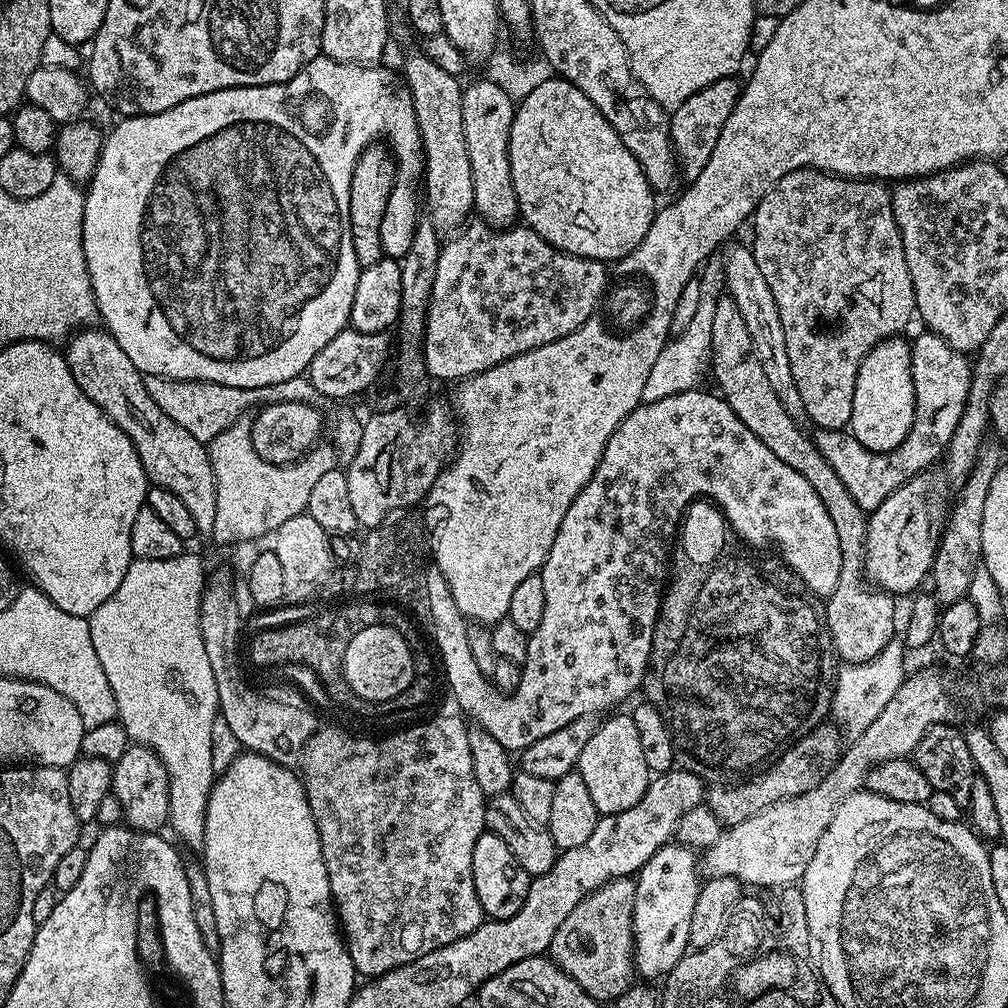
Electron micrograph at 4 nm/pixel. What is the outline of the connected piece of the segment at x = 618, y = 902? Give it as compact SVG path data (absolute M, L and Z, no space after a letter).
M632 878L612 880L594 890L566 917L566 922L558 926L550 949L550 959L567 976L572 976L590 998L598 1002L614 1002L625 990L631 988L637 975L636 962L632 951L634 942L634 900L636 881Z

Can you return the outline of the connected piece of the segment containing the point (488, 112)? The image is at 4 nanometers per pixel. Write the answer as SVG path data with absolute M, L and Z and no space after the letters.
M487 78L467 85L462 94L462 131L466 134L466 150L470 154L470 170L474 178L474 212L492 228L513 227L520 216L514 182L510 178L510 126L516 117L517 105L505 90Z

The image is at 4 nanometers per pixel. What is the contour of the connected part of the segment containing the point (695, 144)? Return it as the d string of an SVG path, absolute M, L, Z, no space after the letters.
M727 76L718 82L710 82L710 86L698 90L698 94L690 94L690 98L686 98L686 102L671 113L669 136L685 181L696 180L706 162L710 162L710 153L714 151L714 146L718 146L718 134L722 134L722 126L726 126L726 118L730 118L740 97L742 84L738 81L736 76Z

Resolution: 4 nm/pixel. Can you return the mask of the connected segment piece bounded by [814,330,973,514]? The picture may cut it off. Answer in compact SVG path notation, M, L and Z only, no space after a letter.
M927 330L921 333L917 340L911 341L916 413L906 438L899 446L889 452L866 450L862 442L852 437L851 431L835 428L819 429L814 436L822 458L834 466L846 490L850 490L854 496L854 502L858 502L858 506L869 514L882 506L882 502L886 502L886 498L890 498L898 486L919 472L931 469L935 465L932 463L935 460L937 463L943 457L950 438L954 438L954 430L958 430L958 418L962 418L962 410L966 410L973 370L969 357L954 350L938 334Z

